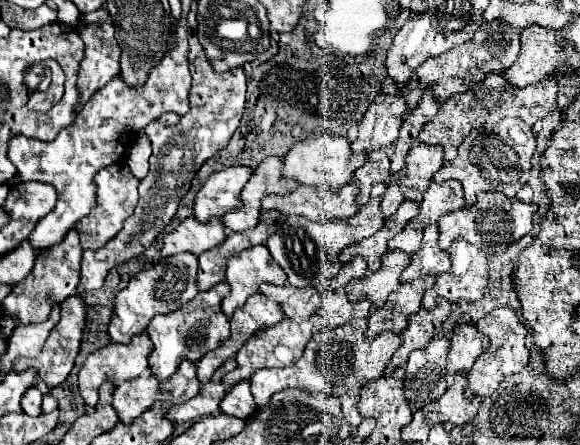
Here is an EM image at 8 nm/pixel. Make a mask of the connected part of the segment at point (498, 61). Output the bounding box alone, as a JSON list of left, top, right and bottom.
[416,17,520,103]

